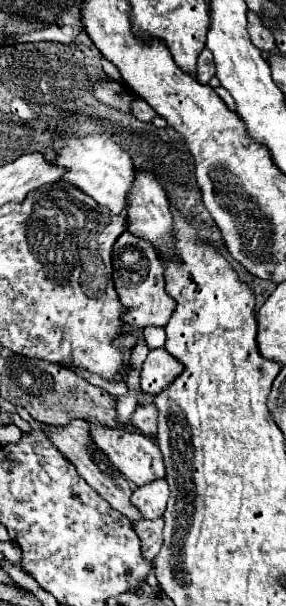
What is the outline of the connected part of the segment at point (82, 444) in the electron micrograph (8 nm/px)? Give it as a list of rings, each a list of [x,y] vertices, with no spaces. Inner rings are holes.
[[[73,420],[67,426],[47,426],[47,436],[75,464],[81,478],[87,480],[89,486],[93,490],[97,490],[103,500],[107,500],[115,510],[125,514],[131,522],[143,520],[141,512],[137,512],[137,508],[133,508],[133,504],[129,500],[129,482],[121,476],[121,472],[117,472],[117,468],[113,468],[113,464],[109,464],[109,458],[105,456],[105,452],[101,452],[101,448],[97,448],[97,444],[93,444],[93,440],[89,436],[89,424],[85,420]]]

